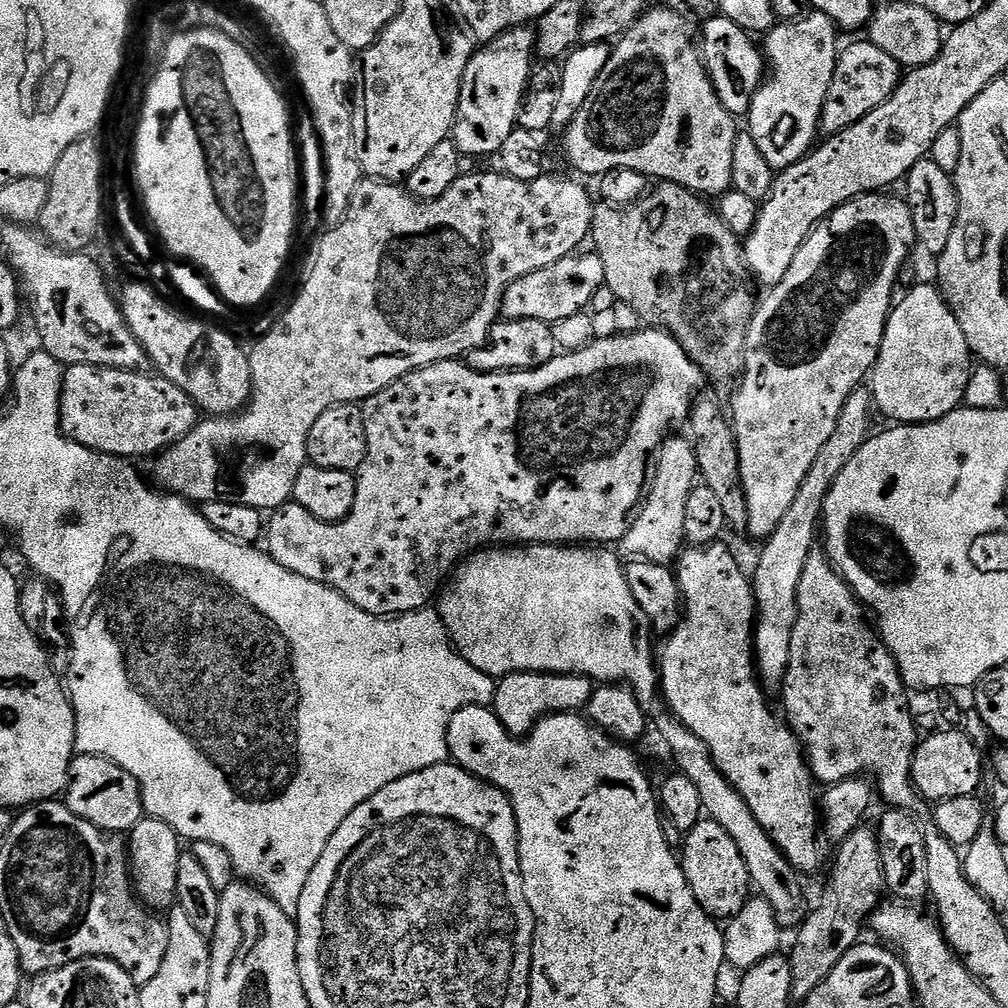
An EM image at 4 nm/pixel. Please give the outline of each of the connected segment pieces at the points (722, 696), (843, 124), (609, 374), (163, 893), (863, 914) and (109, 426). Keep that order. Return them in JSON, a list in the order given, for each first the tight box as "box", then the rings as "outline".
[{"box":[654,542,824,873],"outline":[[[724,542],[709,544],[707,548],[685,547],[675,561],[674,568],[674,575],[682,601],[682,615],[679,617],[676,627],[661,639],[664,641],[661,644],[659,641],[654,652],[660,673],[660,690],[663,703],[666,705],[667,711],[671,712],[677,720],[681,720],[689,730],[694,734],[698,734],[698,738],[702,738],[702,742],[707,746],[708,753],[711,754],[712,760],[718,766],[720,773],[728,779],[730,786],[734,786],[738,790],[740,797],[748,803],[754,818],[758,818],[762,830],[766,830],[768,837],[780,847],[780,853],[801,873],[816,872],[824,864],[824,854],[820,848],[820,842],[816,838],[818,830],[818,796],[812,793],[814,777],[808,770],[808,761],[804,759],[800,741],[796,739],[796,735],[792,733],[792,729],[788,727],[787,723],[781,717],[779,720],[772,713],[771,706],[766,704],[763,694],[759,691],[762,684],[758,679],[758,669],[754,663],[754,649],[752,646],[752,637],[756,627],[756,594],[752,590],[749,573],[747,571],[744,573],[740,569],[740,564],[736,561],[735,554],[724,545]]]},{"box":[820,38,902,134],"outline":[[[860,38],[857,44],[848,44],[839,49],[836,57],[834,78],[830,82],[830,90],[826,90],[826,98],[820,115],[820,132],[831,134],[841,132],[854,122],[866,118],[870,110],[878,110],[894,94],[902,79],[902,65],[886,50],[874,46],[867,38]]]},{"box":[267,326,706,618],"outline":[[[648,326],[639,332],[630,333],[629,336],[611,335],[604,336],[601,340],[593,339],[576,351],[557,354],[553,360],[546,362],[546,366],[538,366],[534,370],[479,372],[459,359],[443,360],[398,378],[398,382],[386,386],[386,390],[378,390],[378,394],[374,394],[362,404],[366,422],[366,458],[354,474],[356,497],[350,514],[336,524],[327,524],[314,518],[310,510],[298,506],[295,502],[289,502],[271,513],[267,521],[268,555],[274,558],[274,562],[278,562],[278,566],[286,566],[286,570],[302,578],[310,578],[319,584],[328,585],[371,616],[391,618],[429,607],[437,599],[442,585],[451,577],[457,565],[472,553],[489,546],[615,545],[626,534],[634,513],[642,503],[654,457],[675,429],[672,427],[675,424],[684,424],[689,419],[693,396],[705,387],[706,377],[700,367],[688,357],[686,349],[669,332]]]},{"box":[128,816,182,911],"outline":[[[145,816],[132,828],[128,839],[129,869],[137,897],[153,911],[169,911],[176,902],[178,858],[182,854],[181,837],[168,823]]]},{"box":[788,826,885,1002],"outline":[[[861,826],[855,828],[852,833],[842,841],[839,841],[836,852],[836,861],[832,864],[832,877],[816,904],[816,909],[809,911],[804,917],[804,923],[795,929],[796,941],[792,944],[792,952],[788,956],[790,962],[790,974],[794,977],[792,983],[793,1001],[803,1002],[814,994],[814,990],[823,980],[827,980],[830,970],[842,962],[842,958],[856,944],[861,943],[860,923],[865,923],[866,918],[871,917],[885,895],[884,871],[882,870],[882,858],[880,857],[880,839],[876,836],[876,828]]]},{"box":[60,364,198,458],"outline":[[[93,364],[67,365],[64,370],[64,385],[62,386],[62,394],[60,395],[60,429],[64,431],[65,436],[69,440],[78,442],[95,452],[105,452],[108,456],[118,456],[121,458],[149,456],[149,458],[152,458],[159,453],[165,452],[171,444],[177,444],[183,436],[190,434],[190,430],[196,427],[198,423],[198,409],[196,404],[183,390],[178,386],[174,386],[174,382],[170,382],[166,377],[159,374],[152,375],[153,377],[147,376],[148,374],[144,370],[131,372],[130,370],[122,370],[121,368],[107,368],[106,366],[94,366]]]}]

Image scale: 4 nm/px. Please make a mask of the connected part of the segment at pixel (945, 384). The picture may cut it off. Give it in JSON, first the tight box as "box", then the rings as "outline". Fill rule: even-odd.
{"box":[870,283,974,426],"outline":[[[919,283],[913,287],[901,300],[899,297],[895,301],[889,312],[876,366],[870,373],[870,391],[875,407],[879,411],[881,408],[892,422],[900,426],[929,424],[961,407],[974,367],[974,357],[968,349],[966,334],[962,334],[962,326],[958,326],[958,318],[954,318],[948,309],[948,303],[940,295],[939,287]]]}

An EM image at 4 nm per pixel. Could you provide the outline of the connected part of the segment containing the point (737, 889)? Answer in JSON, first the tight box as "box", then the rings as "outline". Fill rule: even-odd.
{"box":[682,818,752,922],"outline":[[[702,818],[689,830],[683,837],[682,863],[686,882],[690,882],[698,906],[702,906],[704,913],[713,920],[727,922],[747,906],[752,879],[746,870],[746,862],[742,862],[738,846],[734,846],[734,838],[730,838],[718,822]]]}

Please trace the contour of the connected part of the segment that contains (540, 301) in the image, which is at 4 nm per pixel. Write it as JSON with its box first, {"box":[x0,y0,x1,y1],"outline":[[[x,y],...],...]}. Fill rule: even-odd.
{"box":[501,254,605,325],"outline":[[[573,254],[514,281],[502,298],[501,317],[505,320],[540,320],[543,324],[556,325],[562,319],[583,313],[591,305],[594,290],[605,287],[605,282],[599,256],[580,255]]]}

